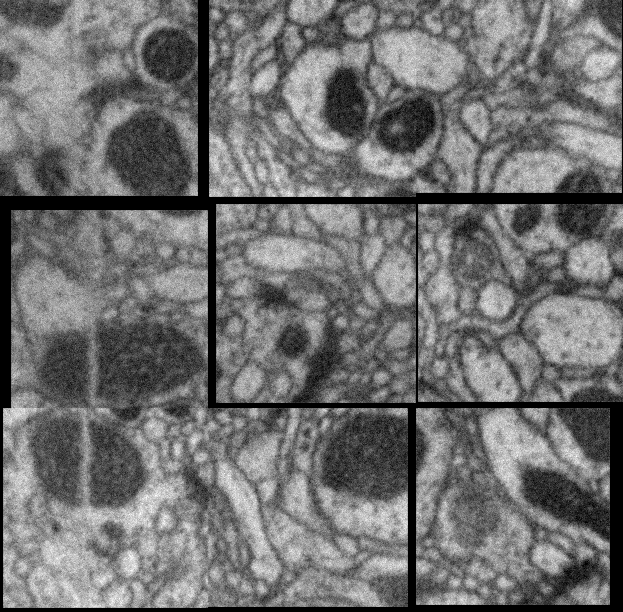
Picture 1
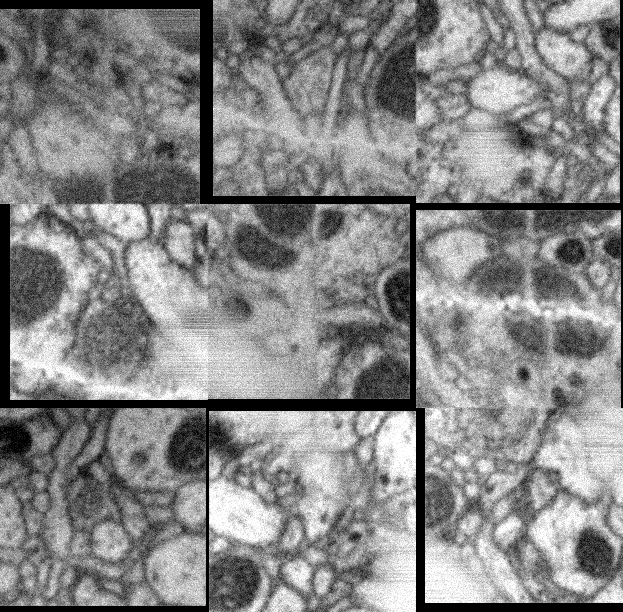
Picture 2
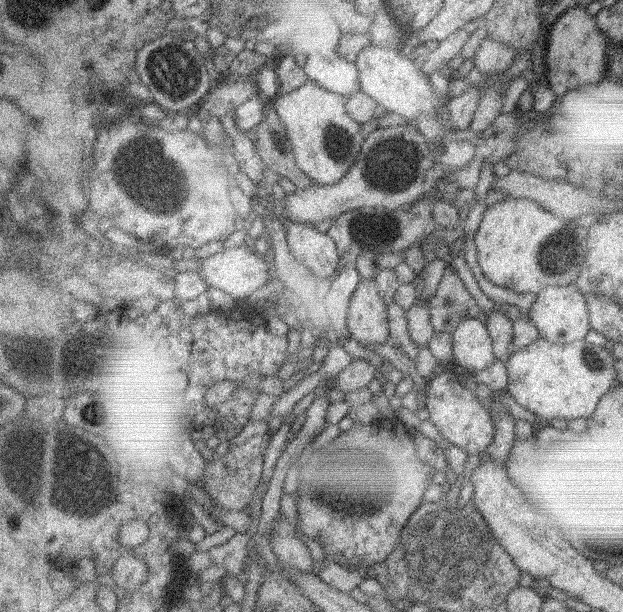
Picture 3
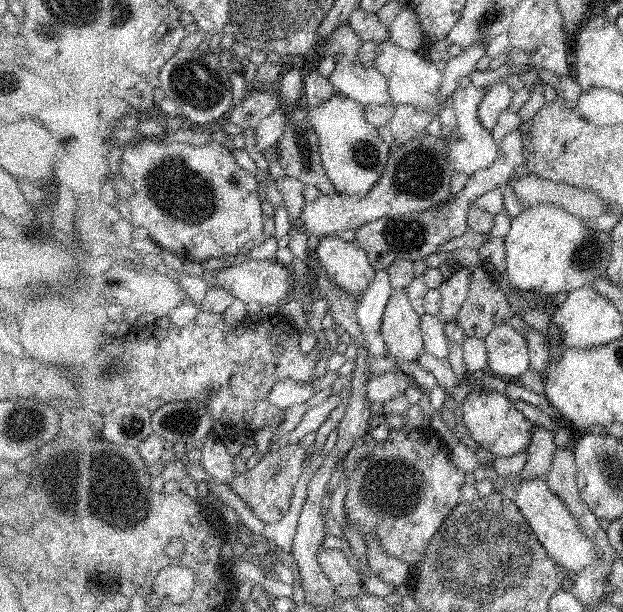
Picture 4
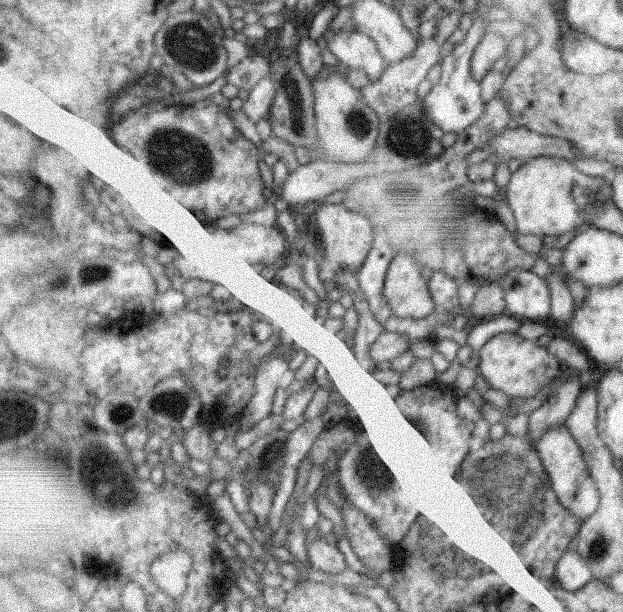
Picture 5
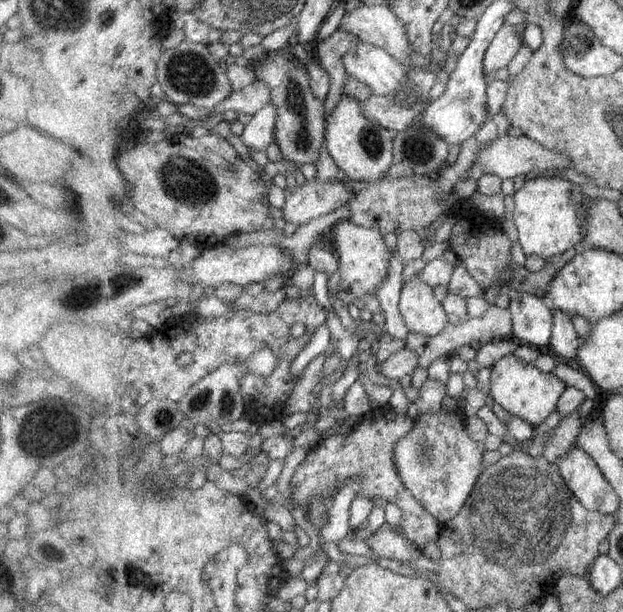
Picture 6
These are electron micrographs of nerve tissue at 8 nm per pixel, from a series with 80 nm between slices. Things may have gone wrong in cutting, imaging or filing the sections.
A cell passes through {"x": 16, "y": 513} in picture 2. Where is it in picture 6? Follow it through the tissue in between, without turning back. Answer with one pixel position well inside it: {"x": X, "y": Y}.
{"x": 426, "y": 315}

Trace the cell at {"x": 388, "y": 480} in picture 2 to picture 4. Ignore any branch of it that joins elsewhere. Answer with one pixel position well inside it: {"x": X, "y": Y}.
{"x": 604, "y": 59}

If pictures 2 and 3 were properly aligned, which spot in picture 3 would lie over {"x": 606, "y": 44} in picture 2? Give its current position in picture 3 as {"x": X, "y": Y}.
{"x": 353, "y": 236}

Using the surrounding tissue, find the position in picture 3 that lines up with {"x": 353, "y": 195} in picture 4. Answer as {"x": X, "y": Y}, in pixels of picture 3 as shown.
{"x": 326, "y": 187}

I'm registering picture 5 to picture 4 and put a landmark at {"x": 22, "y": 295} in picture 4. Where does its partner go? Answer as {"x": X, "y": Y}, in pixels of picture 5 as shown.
{"x": 3, "y": 289}

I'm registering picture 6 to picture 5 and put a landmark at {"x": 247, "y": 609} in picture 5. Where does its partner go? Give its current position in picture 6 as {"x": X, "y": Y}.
{"x": 301, "y": 602}

